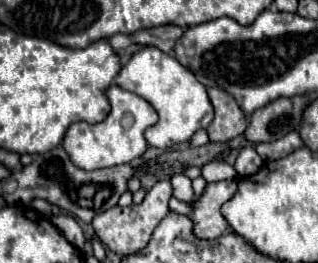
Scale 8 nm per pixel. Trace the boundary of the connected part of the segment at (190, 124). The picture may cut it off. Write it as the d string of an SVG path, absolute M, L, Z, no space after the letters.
M143 47L139 49L127 65L115 77L115 83L121 89L137 93L145 101L149 101L159 113L159 123L145 131L145 139L149 145L167 149L179 143L189 141L199 129L207 129L213 121L213 105L209 101L205 85L201 85L191 71L187 71L175 57L155 49Z

